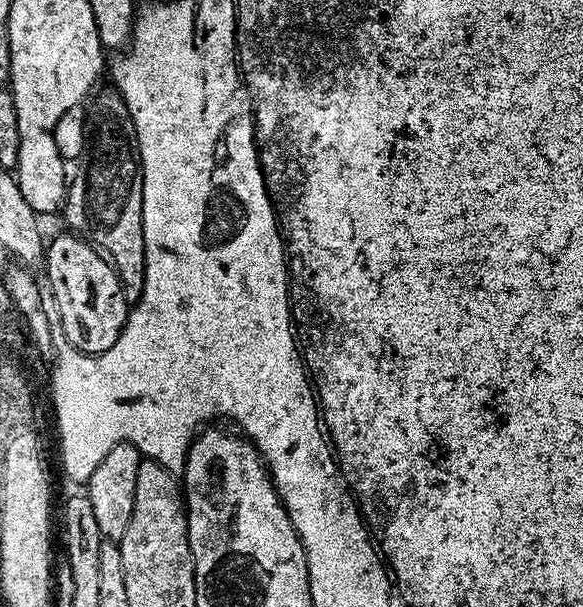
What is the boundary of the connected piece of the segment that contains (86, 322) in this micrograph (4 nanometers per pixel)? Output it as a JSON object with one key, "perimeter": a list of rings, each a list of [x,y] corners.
{"perimeter":[[[64,232],[53,243],[48,243],[47,253],[43,258],[43,266],[49,269],[49,286],[53,289],[52,305],[62,317],[63,331],[66,332],[67,340],[75,348],[85,354],[101,354],[107,352],[121,337],[121,330],[125,326],[127,317],[127,303],[123,296],[121,281],[109,259],[100,250],[94,250],[88,242],[78,238],[72,232]]]}

